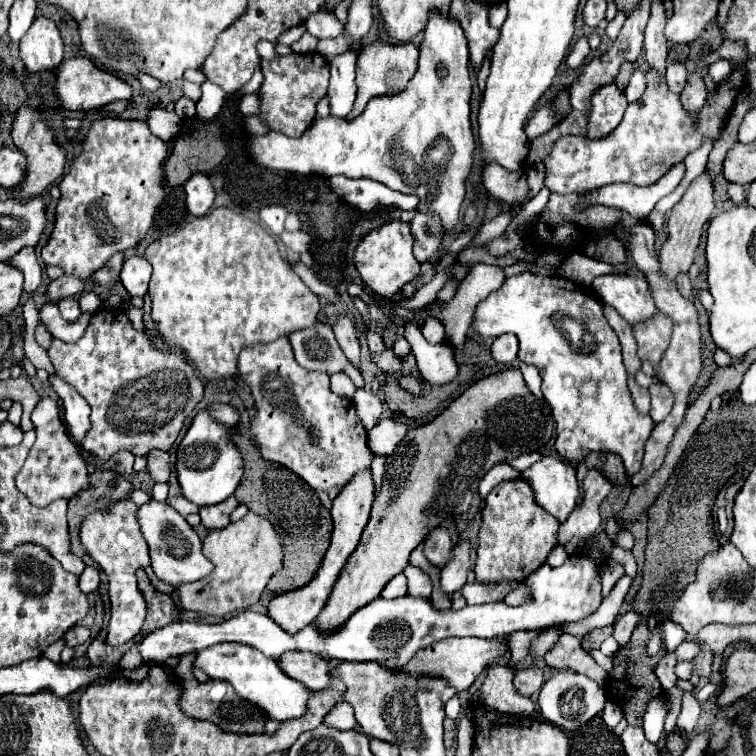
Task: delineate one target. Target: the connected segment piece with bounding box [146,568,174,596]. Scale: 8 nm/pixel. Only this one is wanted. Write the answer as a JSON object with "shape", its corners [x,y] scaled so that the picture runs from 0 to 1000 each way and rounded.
{"shape":[[[193,751],[193,759],[196,759],[196,765],[198,765],[201,775],[204,775],[209,783],[217,783],[217,786],[222,786],[222,788],[228,788],[228,786],[230,786],[230,778],[228,778],[228,775],[222,775],[222,772],[217,772],[214,767],[209,767],[209,765],[206,765],[206,759],[201,757],[201,751]]]}

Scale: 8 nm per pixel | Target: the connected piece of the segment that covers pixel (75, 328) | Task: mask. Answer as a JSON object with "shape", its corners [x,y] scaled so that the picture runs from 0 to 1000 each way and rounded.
{"shape":[[[58,399],[53,407],[53,426],[69,444],[74,444],[82,452],[101,452],[111,442],[116,423],[119,418],[111,415],[103,426],[87,426],[77,413],[74,399]]]}

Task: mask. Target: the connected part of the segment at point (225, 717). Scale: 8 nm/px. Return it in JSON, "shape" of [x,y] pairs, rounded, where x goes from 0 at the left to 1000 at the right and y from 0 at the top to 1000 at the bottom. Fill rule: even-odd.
{"shape":[[[251,862],[251,865],[241,865],[238,868],[238,897],[241,897],[241,939],[246,944],[251,944],[254,950],[259,952],[275,952],[275,955],[283,955],[286,960],[291,960],[294,966],[299,968],[312,968],[312,971],[349,971],[349,958],[354,952],[354,947],[349,944],[349,939],[344,939],[339,931],[328,929],[328,926],[320,926],[310,910],[302,907],[299,918],[294,921],[294,926],[280,926],[278,923],[278,907],[280,907],[280,899],[272,902],[272,905],[265,905],[257,892],[254,892],[254,878],[259,873],[259,862]]]}

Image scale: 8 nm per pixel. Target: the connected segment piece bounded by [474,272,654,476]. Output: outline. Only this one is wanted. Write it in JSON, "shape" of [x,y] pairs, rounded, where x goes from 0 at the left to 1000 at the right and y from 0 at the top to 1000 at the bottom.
{"shape":[[[701,360],[669,368],[664,381],[651,386],[638,397],[627,413],[627,434],[635,444],[656,447],[659,442],[677,439],[688,450],[688,476],[704,479],[712,484],[717,497],[717,521],[720,529],[730,537],[730,550],[735,556],[735,595],[751,611],[767,614],[780,598],[807,598],[823,606],[831,630],[839,630],[849,619],[852,587],[865,566],[865,558],[857,548],[847,548],[836,532],[836,524],[828,511],[828,489],[823,481],[823,466],[815,439],[807,434],[804,423],[796,415],[796,402],[788,392],[765,381],[765,376],[725,365],[712,368]]]}

